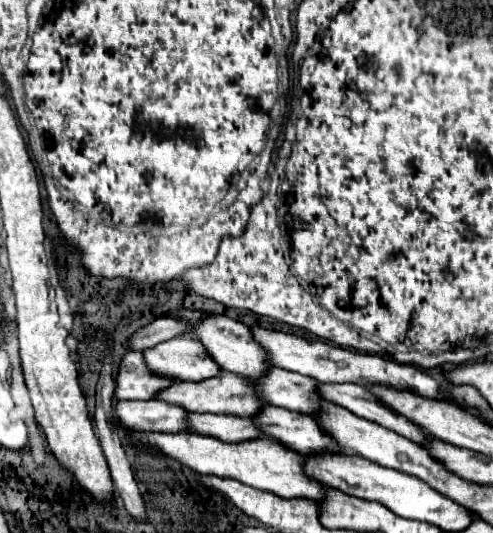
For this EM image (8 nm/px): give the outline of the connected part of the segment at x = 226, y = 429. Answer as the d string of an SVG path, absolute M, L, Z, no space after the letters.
M188 413L188 423L194 433L214 435L216 439L222 439L228 443L238 443L238 441L262 437L262 435L258 435L258 427L254 427L252 419L236 417L236 415Z

